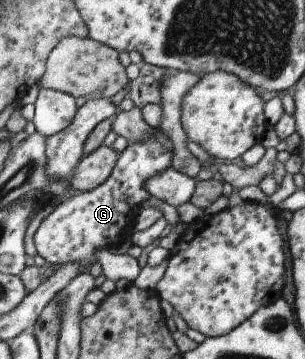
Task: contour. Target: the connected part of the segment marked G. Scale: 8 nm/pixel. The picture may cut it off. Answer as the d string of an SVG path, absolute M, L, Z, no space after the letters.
M159 124L150 127L148 138L138 140L134 144L127 143L125 148L118 153L110 176L100 186L96 186L90 192L73 192L60 201L60 204L40 221L32 236L36 254L43 258L48 266L60 268L64 264L78 262L78 266L80 268L84 266L84 271L87 272L88 267L96 262L96 250L106 250L107 247L117 246L131 236L132 222L134 222L137 210L140 209L140 204L152 197L148 196L148 192L144 190L144 182L148 182L148 178L152 178L154 174L158 174L170 166L170 152L172 152L172 142L160 130Z

